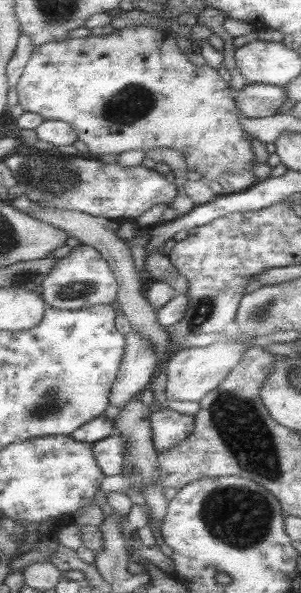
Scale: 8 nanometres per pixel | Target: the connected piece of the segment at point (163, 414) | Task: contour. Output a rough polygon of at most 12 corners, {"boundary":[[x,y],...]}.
{"boundary":[[166,408],[152,413],[158,454],[190,436],[195,415]]}

